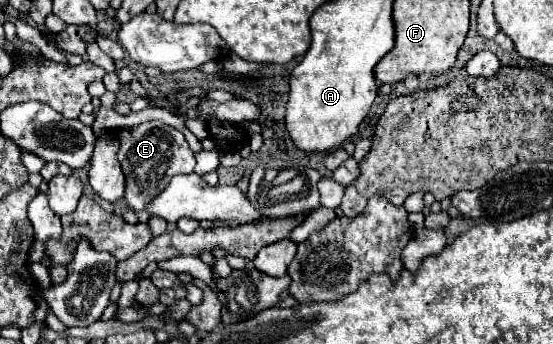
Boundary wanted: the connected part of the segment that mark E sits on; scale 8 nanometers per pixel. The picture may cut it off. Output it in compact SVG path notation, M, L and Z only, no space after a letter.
M147 121L135 127L125 127L117 131L121 139L121 149L117 153L119 163L125 173L125 203L141 211L145 205L155 199L177 173L193 173L195 159L189 149L189 143L181 131L161 121Z

